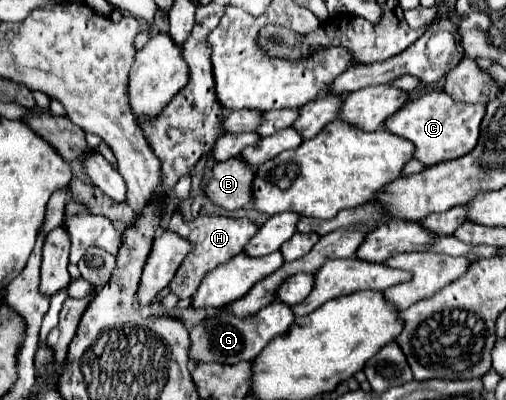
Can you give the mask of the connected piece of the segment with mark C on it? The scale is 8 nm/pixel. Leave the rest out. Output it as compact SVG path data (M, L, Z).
M429 92L407 102L401 110L391 114L385 122L385 128L415 144L413 158L419 160L423 166L439 164L445 160L461 158L473 150L479 138L479 126L485 116L485 104L463 104L453 102L445 92Z

